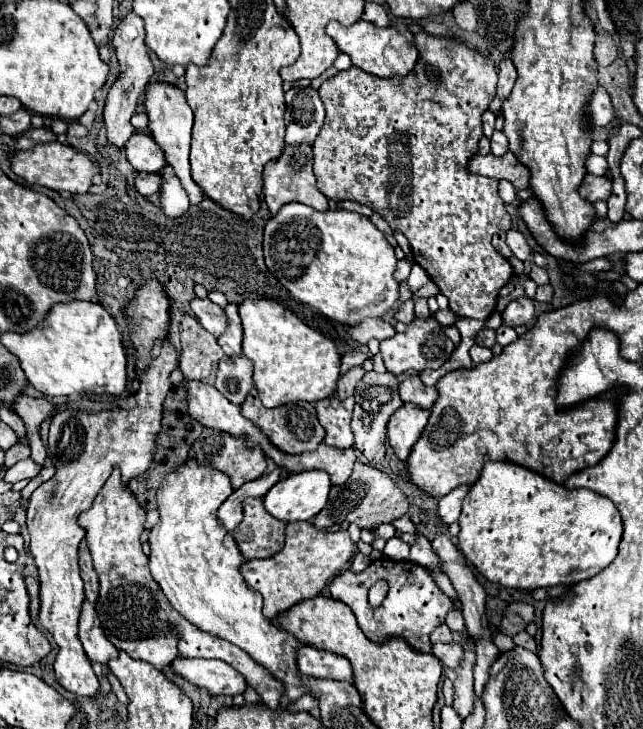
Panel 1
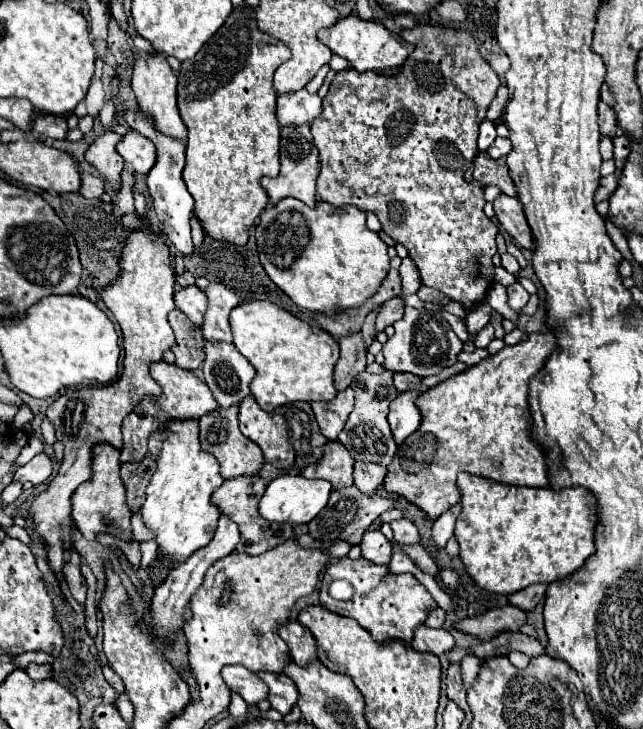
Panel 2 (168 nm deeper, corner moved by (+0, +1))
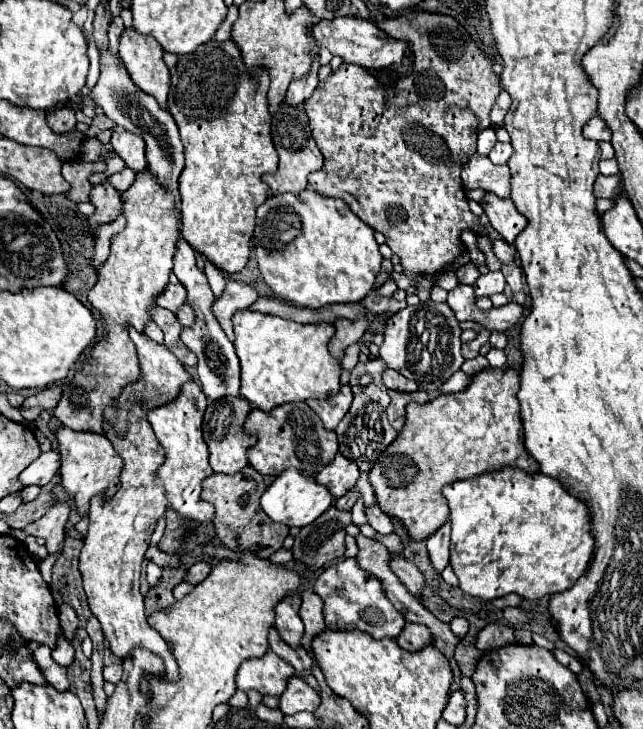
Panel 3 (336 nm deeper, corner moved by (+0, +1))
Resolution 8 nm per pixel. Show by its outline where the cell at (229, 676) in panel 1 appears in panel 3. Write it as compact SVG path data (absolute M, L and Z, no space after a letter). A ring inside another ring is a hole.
M269 650L265 656L241 664L237 672L237 688L243 692L257 690L261 694L281 696L287 688L287 680L293 676L293 666Z

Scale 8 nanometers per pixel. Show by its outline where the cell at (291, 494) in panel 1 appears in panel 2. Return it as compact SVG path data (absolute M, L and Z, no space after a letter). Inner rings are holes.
M283 474L277 476L265 490L259 502L259 514L269 522L291 522L291 524L307 524L311 522L321 508L327 504L331 494L331 484L327 480L307 480L299 474Z

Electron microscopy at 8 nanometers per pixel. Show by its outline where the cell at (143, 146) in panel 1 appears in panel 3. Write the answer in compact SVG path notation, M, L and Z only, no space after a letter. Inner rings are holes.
M115 130L111 136L111 146L113 150L125 160L125 164L135 170L141 172L147 168L147 158L145 158L145 142L141 136L135 136L127 130Z

